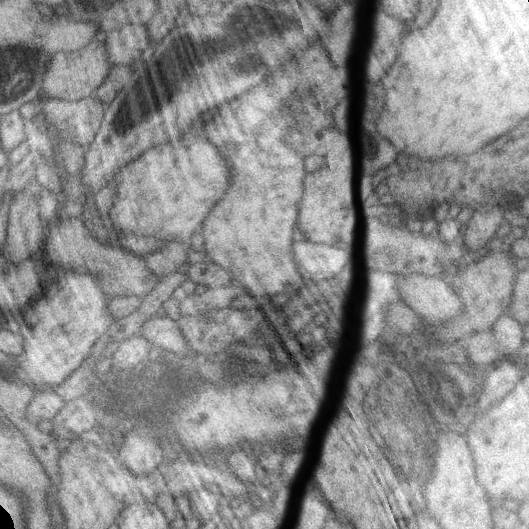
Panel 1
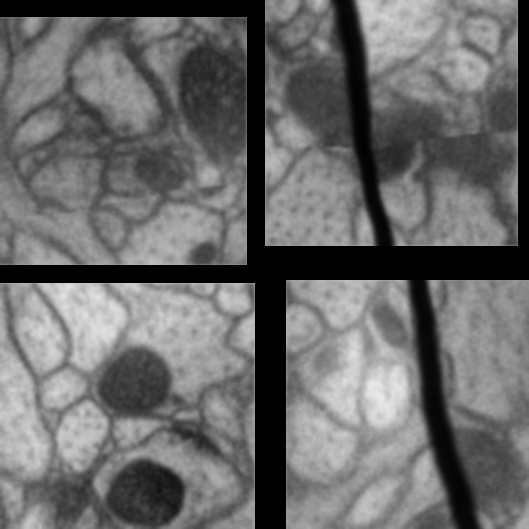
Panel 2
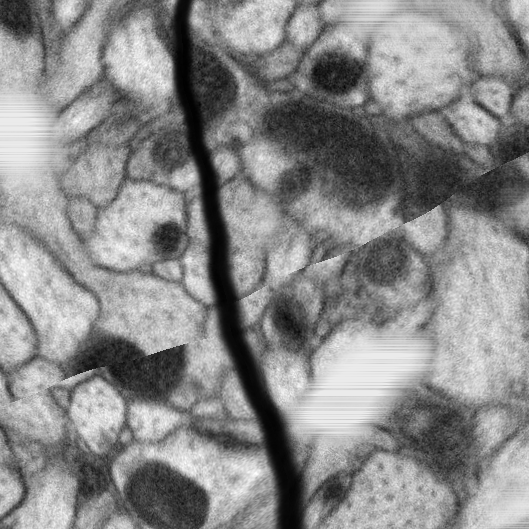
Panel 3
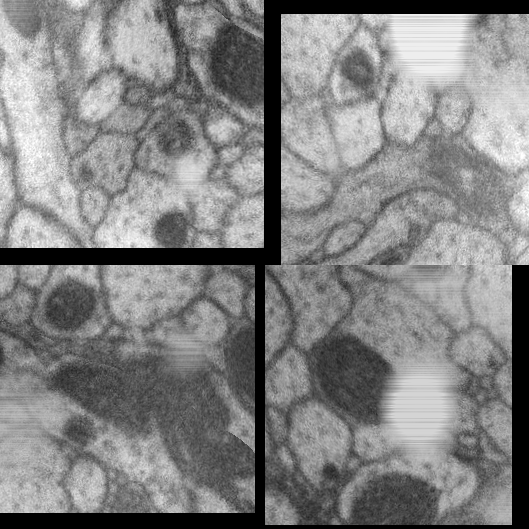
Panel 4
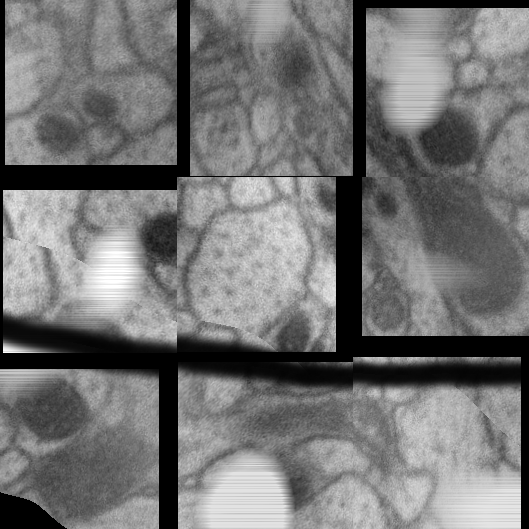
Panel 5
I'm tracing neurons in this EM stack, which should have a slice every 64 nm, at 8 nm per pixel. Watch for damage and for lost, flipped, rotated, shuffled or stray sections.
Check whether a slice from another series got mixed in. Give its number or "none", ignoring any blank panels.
1

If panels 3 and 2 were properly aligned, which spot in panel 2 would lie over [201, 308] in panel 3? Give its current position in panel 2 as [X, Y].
[228, 320]

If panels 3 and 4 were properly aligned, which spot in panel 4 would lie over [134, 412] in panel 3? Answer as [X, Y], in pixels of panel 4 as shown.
[358, 438]

